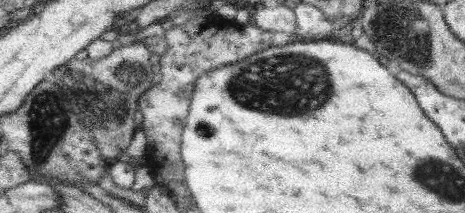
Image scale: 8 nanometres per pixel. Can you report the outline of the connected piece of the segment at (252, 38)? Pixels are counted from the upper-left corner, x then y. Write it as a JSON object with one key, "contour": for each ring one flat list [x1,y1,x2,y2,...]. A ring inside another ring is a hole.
{"contour":[[213,19,200,33,188,36,182,28,165,26,165,43,159,52,158,78,152,89,140,98,140,111,144,115,144,131,155,146,150,150,148,165,161,177,161,185,167,187,173,181,185,183,185,165,181,157,181,139,186,125,195,85,200,76,220,66,236,64,271,46,273,33,260,30,252,23,242,27,232,21]]}

